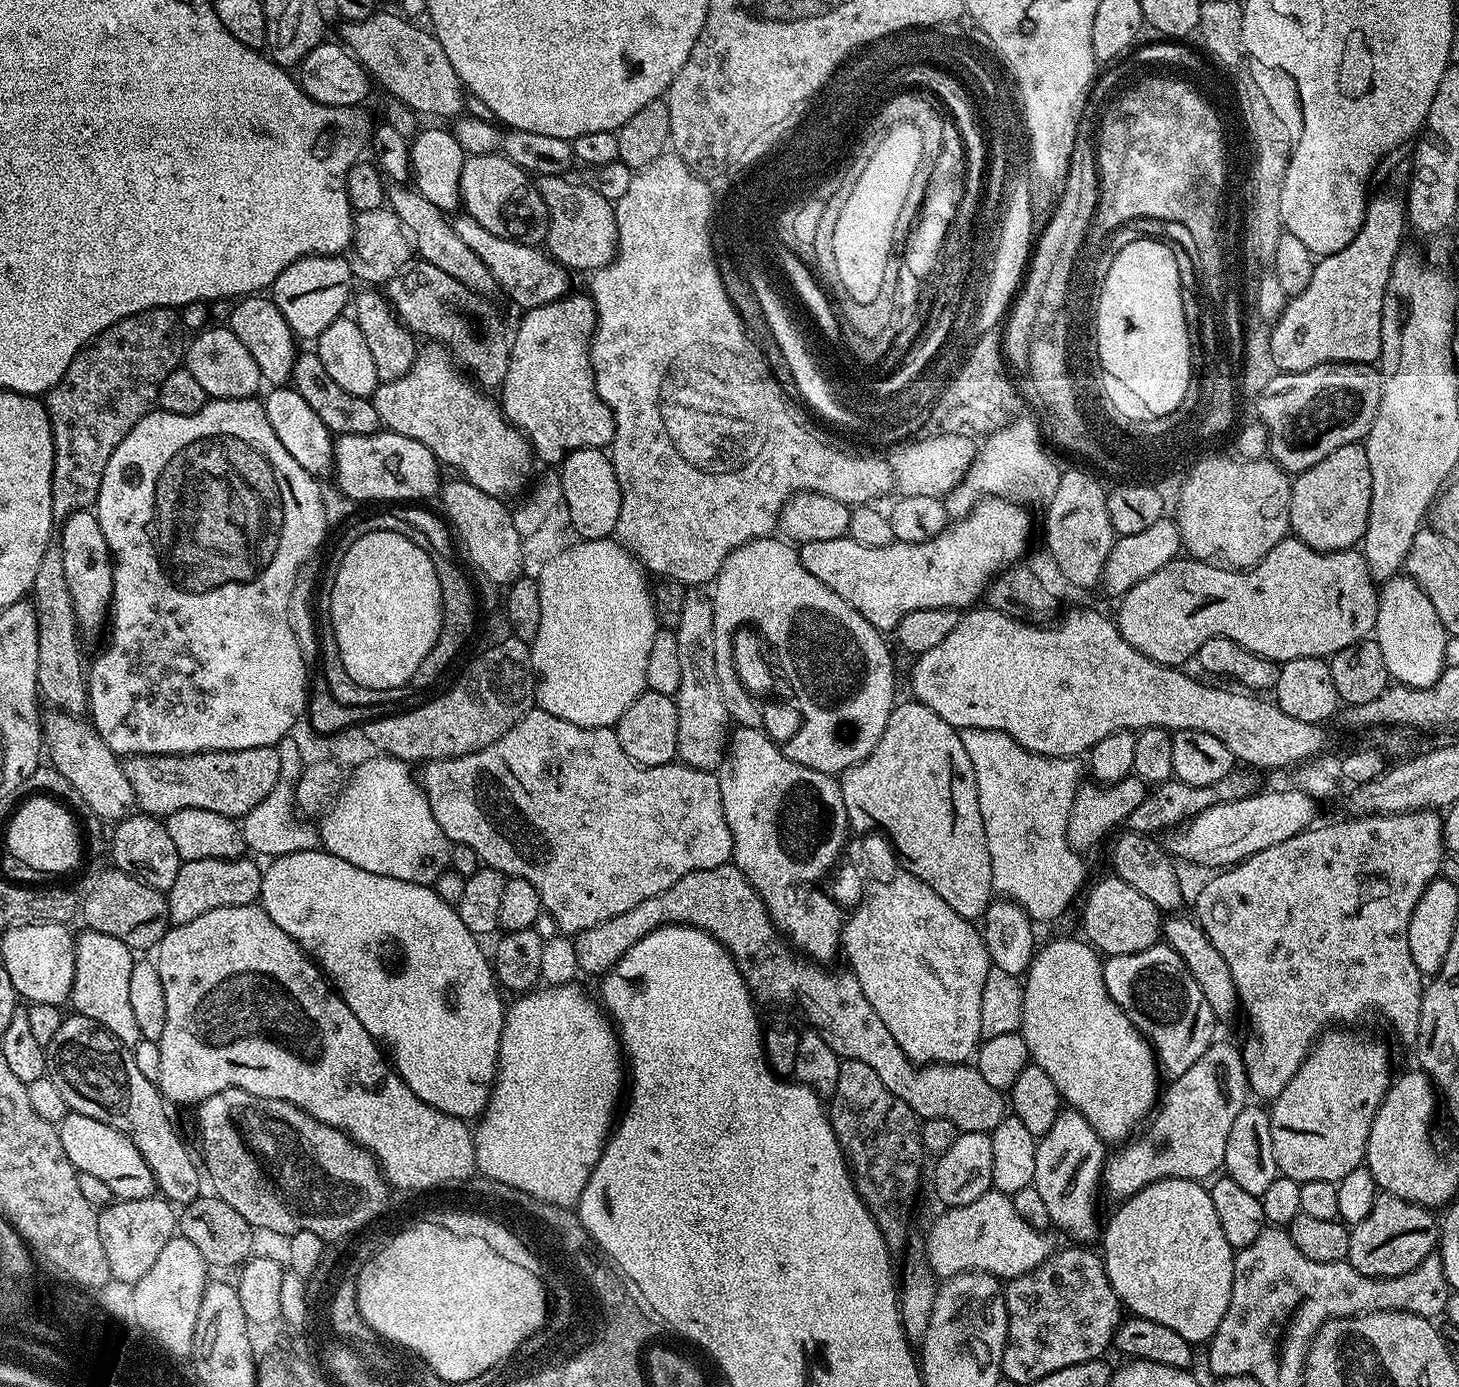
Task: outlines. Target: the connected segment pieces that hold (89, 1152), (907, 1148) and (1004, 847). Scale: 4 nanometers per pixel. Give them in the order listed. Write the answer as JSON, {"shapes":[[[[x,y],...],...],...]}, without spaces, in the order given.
{"shapes":[[[[69,1111],[60,1121],[58,1131],[62,1150],[66,1150],[66,1158],[70,1158],[77,1172],[95,1174],[98,1178],[102,1178],[102,1182],[110,1186],[113,1197],[121,1200],[137,1200],[153,1195],[157,1191],[152,1171],[126,1133],[106,1126],[86,1114],[73,1111]]],[[[841,1059],[836,1088],[830,1097],[830,1119],[862,1202],[870,1210],[889,1249],[896,1254],[903,1253],[909,1247],[908,1223],[912,1220],[912,1203],[920,1188],[921,1121],[910,1105],[886,1090],[886,1085],[879,1080],[878,1074],[874,1074],[874,1070],[870,1070],[870,1066],[866,1066],[866,1062],[845,1059]]],[[[968,727],[959,733],[975,770],[979,810],[990,851],[993,891],[1017,903],[1033,921],[1048,922],[1060,917],[1077,896],[1086,878],[1085,859],[1070,846],[1068,840],[1073,802],[1083,781],[1081,761],[1075,757],[1038,755],[1026,750],[1002,731]]]]}

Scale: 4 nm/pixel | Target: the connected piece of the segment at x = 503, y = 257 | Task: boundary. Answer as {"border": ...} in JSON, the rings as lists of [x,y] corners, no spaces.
{"border":[[[467,214],[457,215],[456,218],[454,227],[458,238],[462,238],[462,242],[466,242],[466,246],[482,260],[492,277],[496,279],[497,285],[501,289],[504,287],[505,294],[520,307],[520,310],[546,306],[569,295],[569,269],[549,256],[543,247],[498,238],[490,234],[486,226],[478,226],[478,222],[474,222],[474,218]]]}

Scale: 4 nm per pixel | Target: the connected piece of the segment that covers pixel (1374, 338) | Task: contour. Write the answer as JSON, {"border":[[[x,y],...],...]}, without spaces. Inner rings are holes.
{"border":[[[1383,194],[1375,208],[1370,209],[1365,224],[1360,227],[1354,242],[1329,256],[1317,259],[1314,278],[1302,294],[1287,301],[1284,312],[1271,325],[1269,350],[1277,369],[1281,373],[1305,372],[1323,364],[1370,364],[1375,365],[1382,350],[1382,306],[1388,293],[1388,283],[1392,277],[1392,267],[1396,257],[1401,255],[1400,243],[1404,240],[1406,228],[1406,204],[1403,199],[1394,200]]]}

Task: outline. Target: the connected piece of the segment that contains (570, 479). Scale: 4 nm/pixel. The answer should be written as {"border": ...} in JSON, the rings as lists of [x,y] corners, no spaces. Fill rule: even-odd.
{"border":[[[575,448],[573,452],[564,457],[558,473],[561,478],[562,493],[565,495],[567,506],[569,506],[571,531],[576,531],[580,540],[609,539],[615,533],[618,526],[618,514],[622,510],[620,483],[614,474],[611,455],[598,448]]]}

